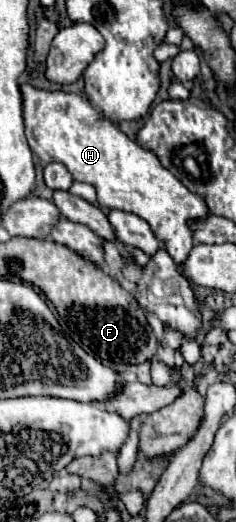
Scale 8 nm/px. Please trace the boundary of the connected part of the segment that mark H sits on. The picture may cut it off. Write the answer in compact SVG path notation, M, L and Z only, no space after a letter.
M21 84L21 94L27 142L41 162L61 162L69 168L75 180L95 186L103 208L117 208L143 218L151 226L155 238L163 242L175 264L181 266L193 250L193 238L191 230L187 230L187 222L195 222L195 218L211 214L203 196L189 192L151 150L127 138L127 134L95 110L89 100L69 92L37 90L29 84Z

